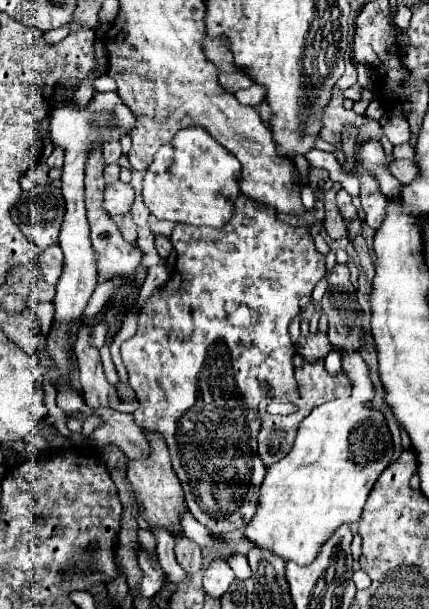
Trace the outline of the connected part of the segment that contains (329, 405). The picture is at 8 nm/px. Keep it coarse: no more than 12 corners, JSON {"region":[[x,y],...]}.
{"region":[[359,353],[269,467],[245,537],[309,565],[391,463]]}

